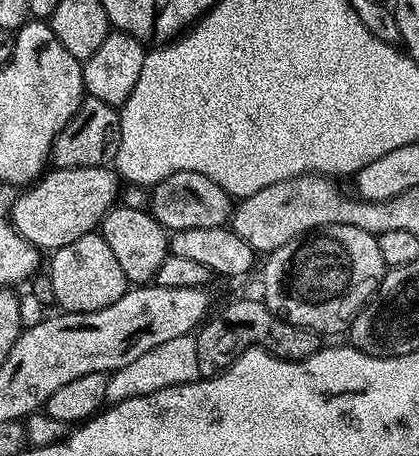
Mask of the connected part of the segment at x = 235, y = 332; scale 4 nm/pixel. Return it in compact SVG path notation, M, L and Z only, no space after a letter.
M238 299L235 303L228 304L219 315L211 314L199 326L196 332L196 361L200 361L199 376L219 375L251 347L259 347L277 359L287 359L293 363L307 359L312 352L319 350L319 332L309 331L300 325L284 321L280 316L272 314L265 302L255 299Z

